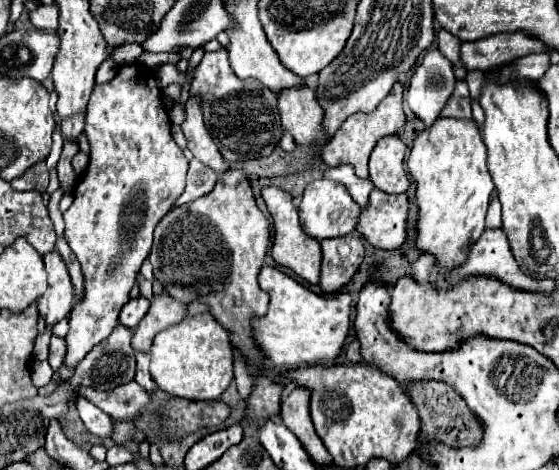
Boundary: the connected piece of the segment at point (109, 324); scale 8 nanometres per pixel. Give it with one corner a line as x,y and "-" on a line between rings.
137,64
121,66
111,82
95,86
87,104
85,134
91,146
89,166
73,190
71,208
63,214
65,240
77,256
85,276
85,298
75,304
69,318
71,328
67,334
65,356
65,366
69,368
75,368
85,358
85,354
93,346
103,342
119,324
117,316
123,304
129,300
129,292
137,280
143,260
151,252
153,230
159,220
171,210
179,194
183,194
183,182
189,166
189,160
171,136
171,120
167,110
163,108
163,98
157,86
155,72

